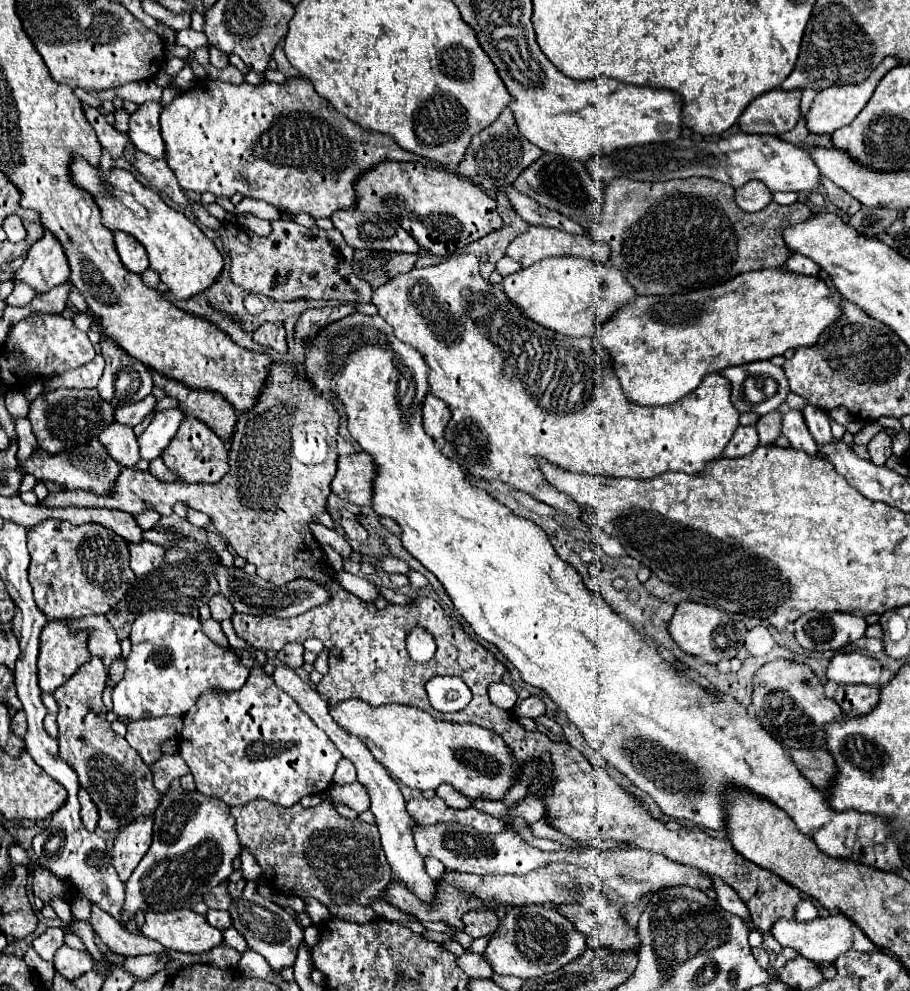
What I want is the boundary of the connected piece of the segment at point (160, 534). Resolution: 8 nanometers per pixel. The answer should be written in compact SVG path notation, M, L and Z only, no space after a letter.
M151 529L151 531L143 531L143 539L145 541L153 541L153 543L159 543L159 545L163 545L165 547L165 543L171 539L175 539L175 535L173 535L173 531L155 531L155 529Z

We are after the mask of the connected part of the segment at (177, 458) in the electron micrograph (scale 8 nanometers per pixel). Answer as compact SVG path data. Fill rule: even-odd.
M185 417L181 421L175 437L165 447L161 459L179 479L185 479L189 483L217 483L229 471L225 443L217 433L213 433L205 423L195 417Z

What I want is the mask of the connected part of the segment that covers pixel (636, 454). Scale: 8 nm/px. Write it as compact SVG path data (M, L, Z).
M459 255L459 257L449 257L445 259L443 263L439 265L431 265L431 267L421 267L421 269L413 269L409 273L403 273L403 275L397 275L395 279L391 279L389 283L381 285L375 293L373 293L373 303L377 305L379 309L379 315L391 323L393 331L395 331L395 337L413 345L415 349L419 349L429 365L429 387L431 387L431 393L439 399L443 399L449 409L451 409L451 421L449 425L445 427L445 445L443 445L443 453L453 459L455 463L459 463L465 471L469 471L473 477L479 477L479 479L485 479L485 481L503 481L507 485L511 485L513 489L517 491L523 491L523 493L529 493L533 499L541 501L541 503L547 503L551 505L555 511L559 511L563 517L565 517L565 523L571 525L571 527L577 527L581 531L581 535L577 537L579 541L589 541L589 543L595 543L597 535L601 533L601 529L597 529L597 525L593 523L585 523L583 519L583 511L581 507L569 499L569 495L561 493L557 495L555 487L551 487L545 479L543 479L543 473L537 465L539 459L545 459L549 463L553 463L555 467L561 467L561 469L569 469L573 473L593 473L593 475L611 475L611 477L633 477L633 479L651 479L651 477L657 477L661 473L667 473L667 471L685 471L689 475L695 475L695 473L703 473L707 463L719 459L729 443L729 439L733 437L733 431L739 427L739 413L737 409L731 405L731 399L729 399L729 393L731 393L731 387L729 387L729 381L719 375L719 373L713 373L713 375L707 375L701 385L691 391L689 395L677 399L675 403L671 405L661 405L661 407L641 407L641 405L635 405L635 403L629 403L621 391L621 385L619 385L619 379L613 371L613 363L611 363L611 357L605 355L605 361L599 361L597 359L597 351L593 347L593 339L591 337L581 337L581 339L575 339L575 337L561 337L559 333L551 331L551 329L545 329L533 321L529 321L507 297L505 293L501 291L499 285L493 285L489 283L487 279L483 279L479 275L479 263L477 263L477 257L475 255Z

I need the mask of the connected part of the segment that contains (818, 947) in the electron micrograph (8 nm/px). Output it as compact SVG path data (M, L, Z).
M843 913L829 915L829 917L817 917L813 921L797 921L793 919L777 919L771 927L771 935L781 943L781 947L791 947L805 959L813 963L833 963L839 955L843 955L849 949L855 951L879 951L879 947Z

